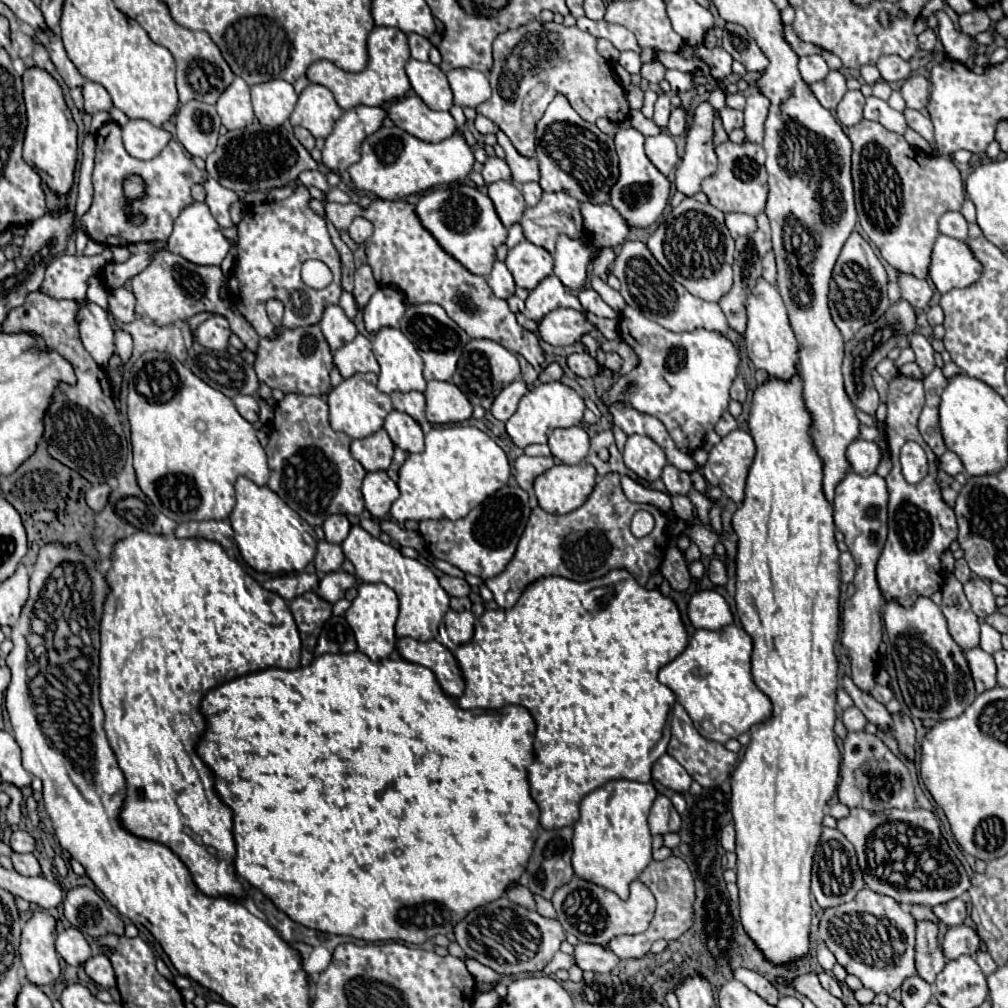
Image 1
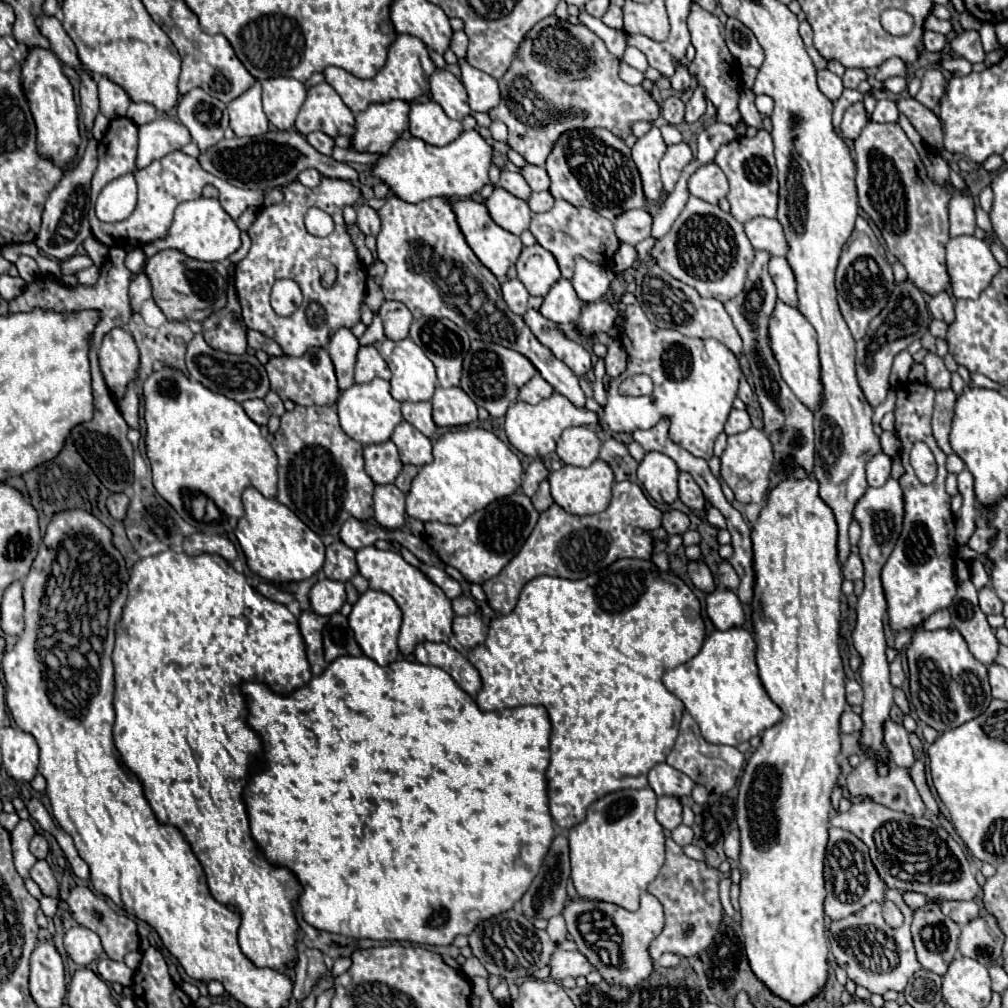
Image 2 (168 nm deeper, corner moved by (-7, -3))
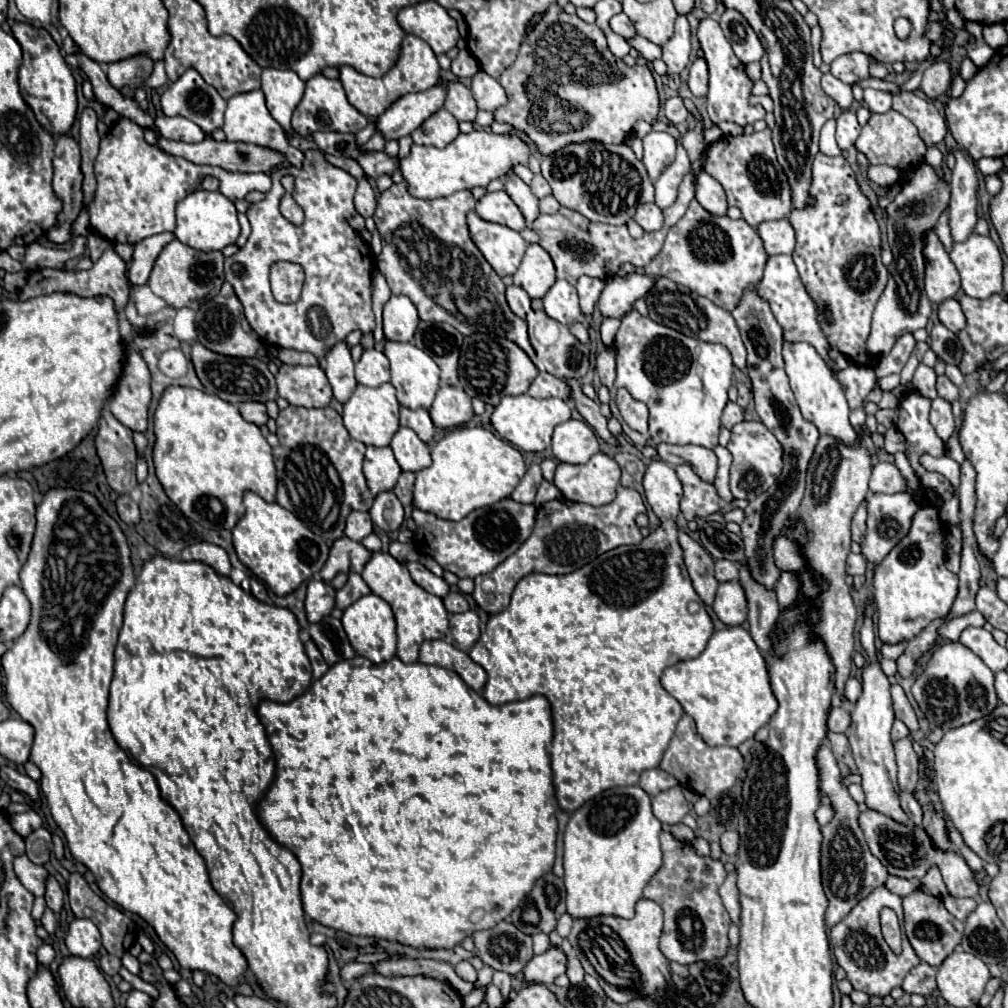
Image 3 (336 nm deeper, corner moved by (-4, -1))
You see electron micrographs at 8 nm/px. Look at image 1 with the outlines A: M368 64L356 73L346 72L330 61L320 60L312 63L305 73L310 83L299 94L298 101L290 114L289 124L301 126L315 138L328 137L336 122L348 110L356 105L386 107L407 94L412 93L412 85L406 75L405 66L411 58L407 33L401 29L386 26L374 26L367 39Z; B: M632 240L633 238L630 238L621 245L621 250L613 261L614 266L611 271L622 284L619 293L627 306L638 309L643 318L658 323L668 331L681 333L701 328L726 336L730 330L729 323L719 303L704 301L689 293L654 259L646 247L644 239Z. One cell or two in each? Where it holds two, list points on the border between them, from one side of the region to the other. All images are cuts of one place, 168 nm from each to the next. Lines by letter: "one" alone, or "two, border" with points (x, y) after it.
A: two, border (310, 82), (323, 84), (332, 93), (333, 98), (343, 110)
B: one

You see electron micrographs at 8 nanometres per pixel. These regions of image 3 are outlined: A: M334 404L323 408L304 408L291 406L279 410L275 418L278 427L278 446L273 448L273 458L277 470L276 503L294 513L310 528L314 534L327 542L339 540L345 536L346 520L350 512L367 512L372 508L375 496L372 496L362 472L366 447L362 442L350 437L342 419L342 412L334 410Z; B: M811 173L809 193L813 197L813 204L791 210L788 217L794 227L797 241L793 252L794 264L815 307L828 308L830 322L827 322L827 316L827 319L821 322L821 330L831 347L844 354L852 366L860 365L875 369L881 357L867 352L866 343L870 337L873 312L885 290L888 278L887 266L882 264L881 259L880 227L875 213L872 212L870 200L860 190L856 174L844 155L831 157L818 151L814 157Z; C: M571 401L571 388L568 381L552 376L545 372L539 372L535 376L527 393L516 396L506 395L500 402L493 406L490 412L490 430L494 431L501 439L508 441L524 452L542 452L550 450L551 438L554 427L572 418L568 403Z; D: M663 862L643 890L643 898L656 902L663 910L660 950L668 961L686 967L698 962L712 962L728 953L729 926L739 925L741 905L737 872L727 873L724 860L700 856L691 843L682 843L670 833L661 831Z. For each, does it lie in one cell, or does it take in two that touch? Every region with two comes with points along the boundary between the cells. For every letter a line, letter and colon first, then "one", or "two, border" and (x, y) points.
A: one
B: one
C: two, border (527, 393), (538, 398), (555, 396), (567, 403)
D: two, border (727, 873), (718, 885), (718, 895), (731, 923)

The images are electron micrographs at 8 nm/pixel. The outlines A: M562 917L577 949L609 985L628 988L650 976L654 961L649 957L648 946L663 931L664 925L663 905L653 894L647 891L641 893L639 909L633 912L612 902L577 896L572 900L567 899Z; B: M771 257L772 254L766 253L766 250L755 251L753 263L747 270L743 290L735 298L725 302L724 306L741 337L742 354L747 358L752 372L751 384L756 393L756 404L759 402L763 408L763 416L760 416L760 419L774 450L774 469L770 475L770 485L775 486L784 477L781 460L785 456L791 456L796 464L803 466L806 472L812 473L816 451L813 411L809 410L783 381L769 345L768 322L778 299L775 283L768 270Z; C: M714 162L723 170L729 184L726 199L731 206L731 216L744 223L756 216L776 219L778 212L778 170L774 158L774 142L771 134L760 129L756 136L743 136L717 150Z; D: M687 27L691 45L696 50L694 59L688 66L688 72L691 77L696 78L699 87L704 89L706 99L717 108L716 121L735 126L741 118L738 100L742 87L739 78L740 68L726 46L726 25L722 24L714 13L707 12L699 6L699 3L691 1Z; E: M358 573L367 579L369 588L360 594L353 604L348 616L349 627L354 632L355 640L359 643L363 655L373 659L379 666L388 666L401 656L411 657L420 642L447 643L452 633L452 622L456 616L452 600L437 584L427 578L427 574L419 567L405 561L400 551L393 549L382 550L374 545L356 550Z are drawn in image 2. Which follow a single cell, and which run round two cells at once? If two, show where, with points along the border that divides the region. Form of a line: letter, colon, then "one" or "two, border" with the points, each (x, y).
A: one
B: one
C: one
D: one
E: two, border (369, 588), (386, 591), (401, 612), (401, 623), (397, 636), (397, 647), (401, 655)

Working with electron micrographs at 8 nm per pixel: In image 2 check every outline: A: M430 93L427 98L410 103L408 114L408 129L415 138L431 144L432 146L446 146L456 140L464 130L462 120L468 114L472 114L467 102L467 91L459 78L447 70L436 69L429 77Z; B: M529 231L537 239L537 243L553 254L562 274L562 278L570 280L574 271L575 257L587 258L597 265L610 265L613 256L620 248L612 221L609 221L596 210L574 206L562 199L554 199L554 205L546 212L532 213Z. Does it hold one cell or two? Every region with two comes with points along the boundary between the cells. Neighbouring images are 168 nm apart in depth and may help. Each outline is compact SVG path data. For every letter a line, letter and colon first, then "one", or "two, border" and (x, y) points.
A: two, border (427, 97), (432, 99), (451, 118), (460, 121)
B: one

